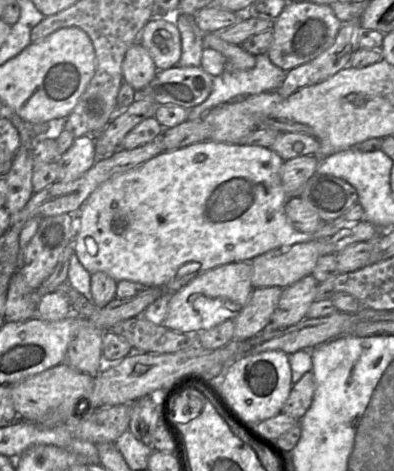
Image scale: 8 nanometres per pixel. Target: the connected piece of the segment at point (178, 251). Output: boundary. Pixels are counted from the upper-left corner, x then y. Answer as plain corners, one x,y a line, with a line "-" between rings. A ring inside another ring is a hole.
211,140
162,152
141,166
107,180
88,197
76,213
79,231
74,242
75,253
90,274
105,272
117,282
129,280
147,288
162,288
163,294
142,314
148,321
162,325
172,294
202,273
233,262
251,262
273,249
324,240
344,225
351,225
344,224
341,218
325,223
314,233
295,229
285,213
290,197
282,184
283,164
284,160
269,147

